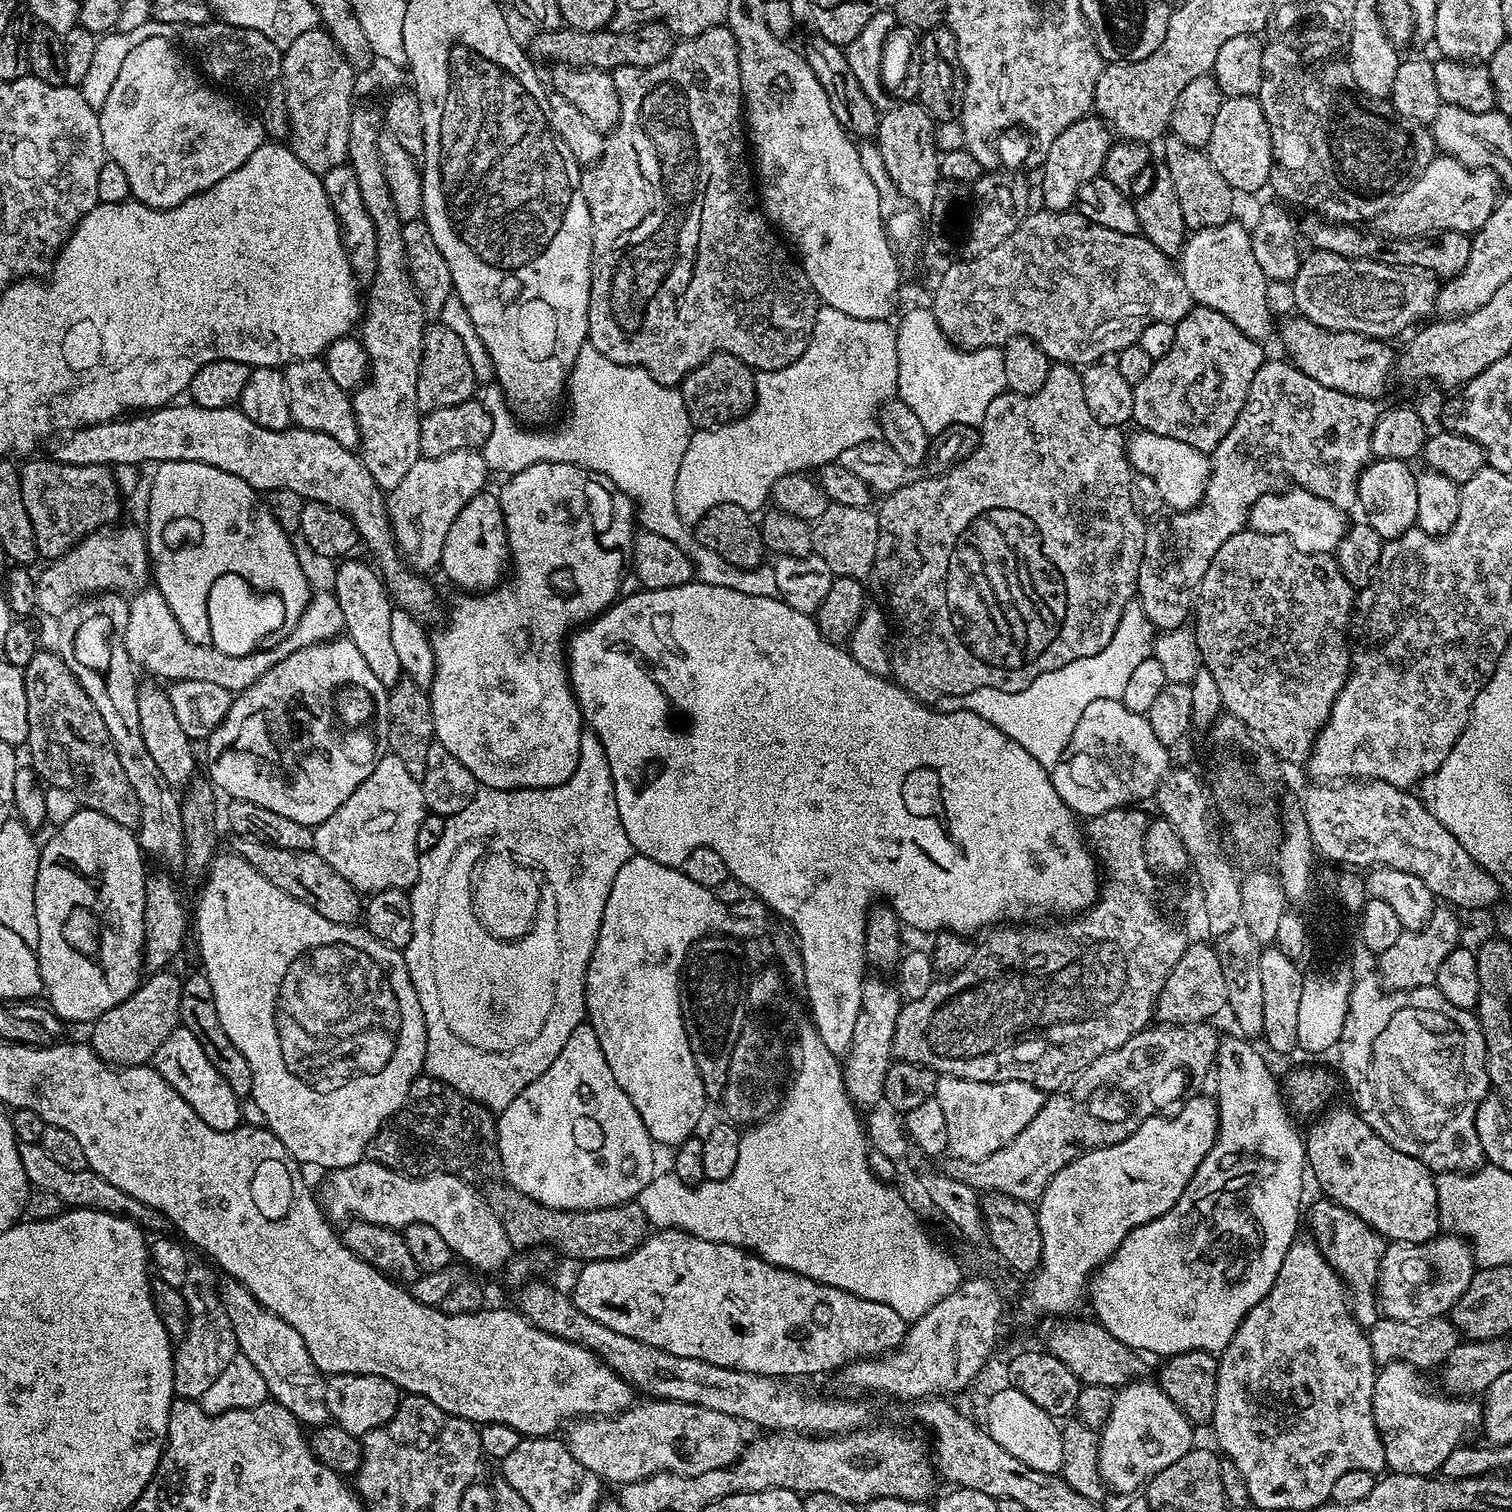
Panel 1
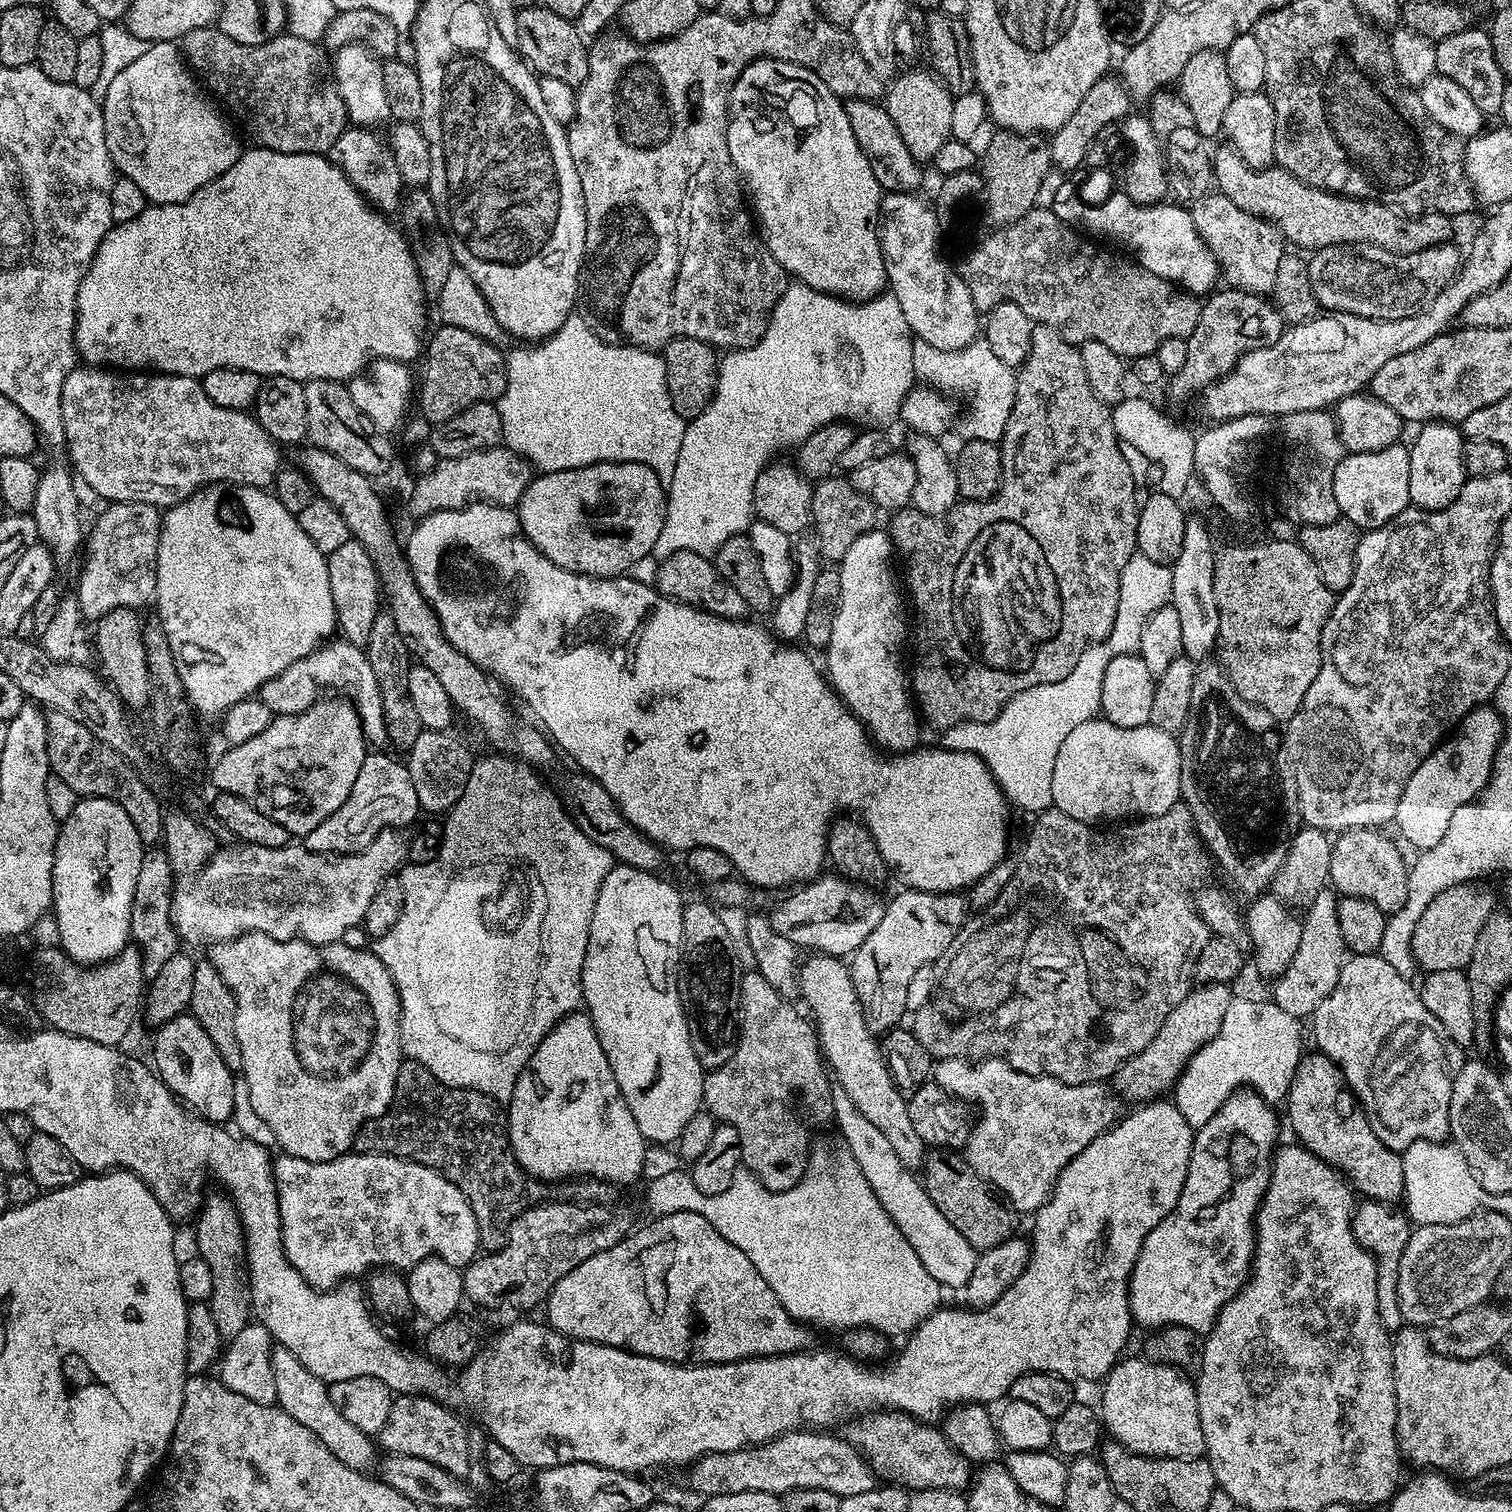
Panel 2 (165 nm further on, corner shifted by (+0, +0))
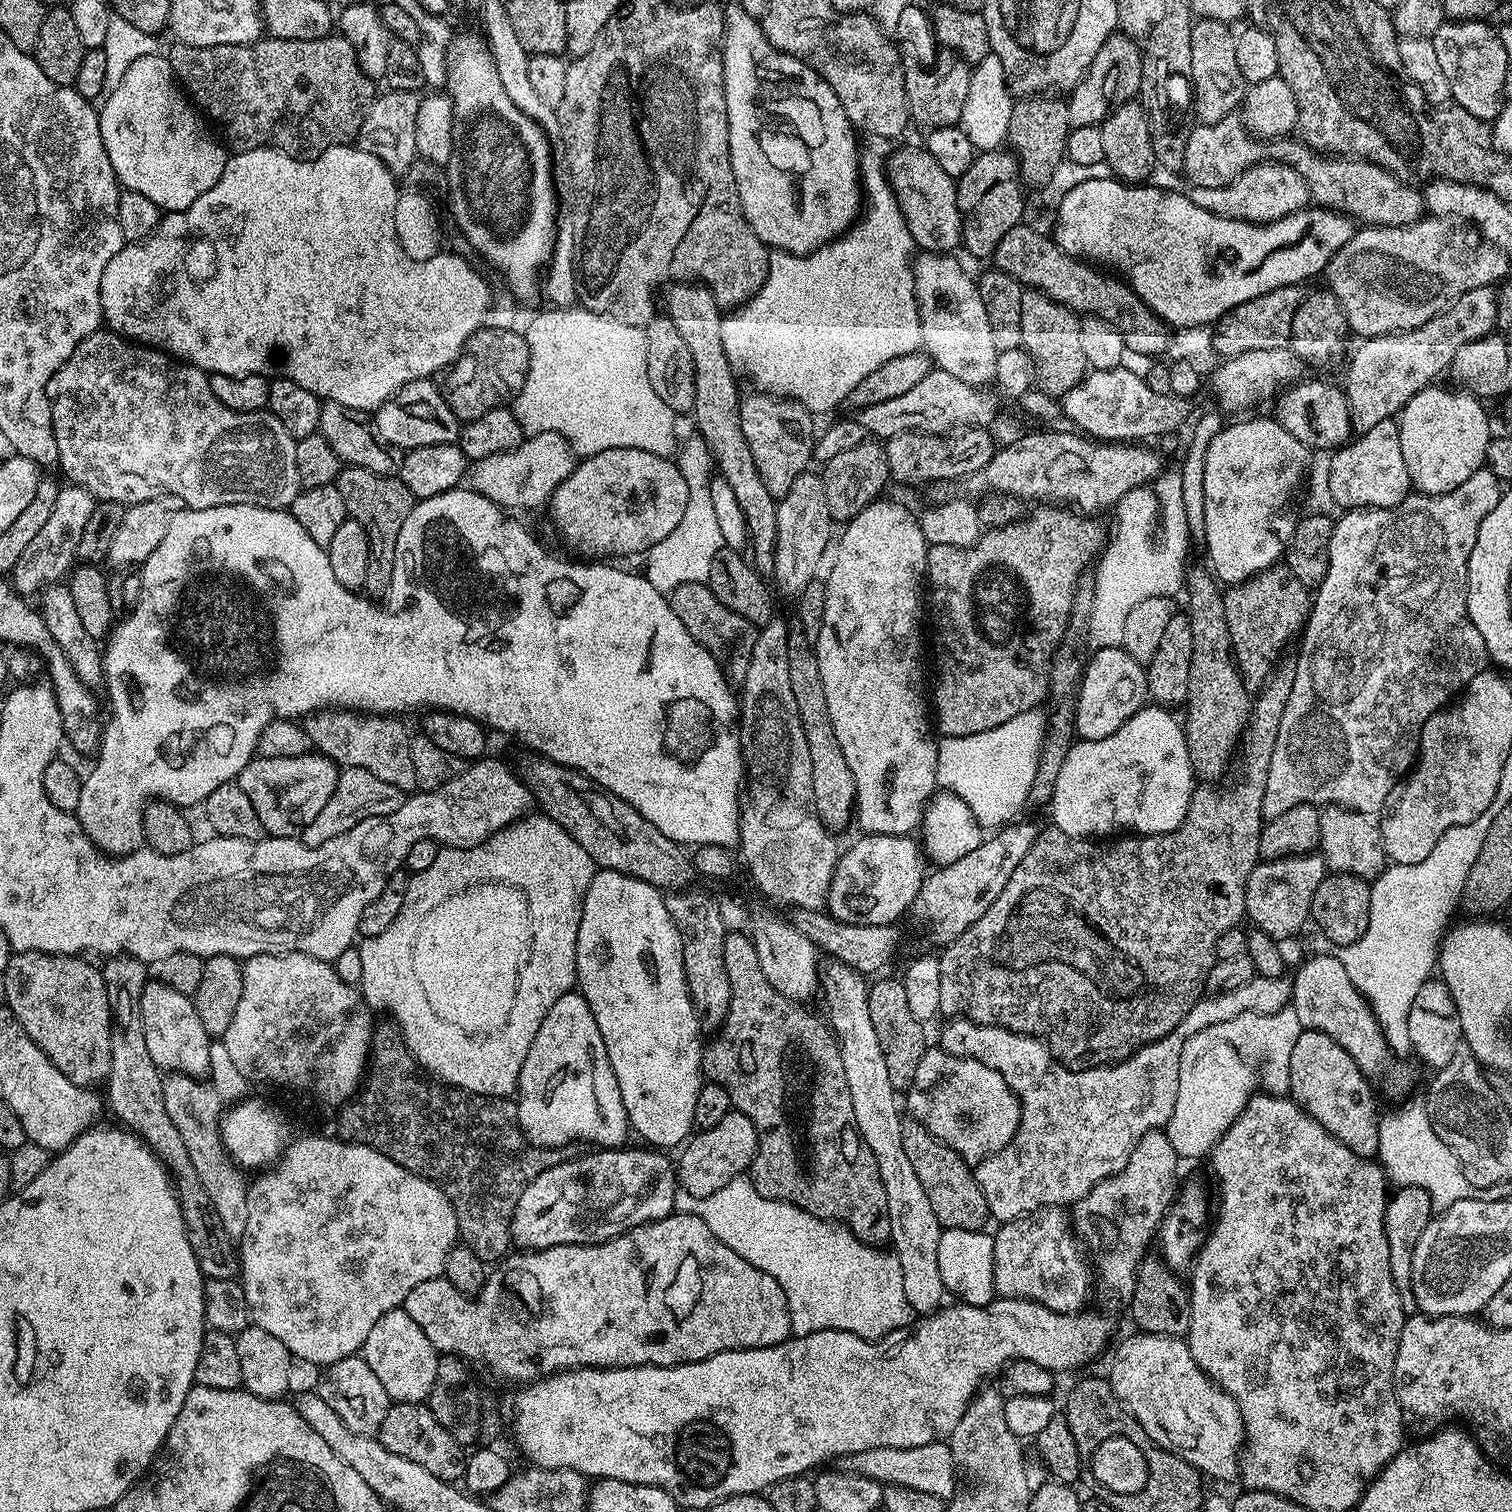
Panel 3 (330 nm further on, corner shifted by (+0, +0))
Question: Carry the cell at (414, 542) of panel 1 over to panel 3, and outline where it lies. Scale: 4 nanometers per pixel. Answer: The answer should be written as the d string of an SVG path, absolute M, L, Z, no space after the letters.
M538 432L525 438L514 450L506 450L506 454L490 454L490 458L471 461L466 480L472 491L490 498L499 508L540 508L551 501L554 490L566 482L577 463L576 453L562 434Z

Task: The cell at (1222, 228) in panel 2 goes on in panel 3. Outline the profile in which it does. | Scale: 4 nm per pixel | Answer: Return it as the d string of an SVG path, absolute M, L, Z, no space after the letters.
M1279 162L1255 164L1226 186L1198 186L1191 189L1190 195L1194 206L1202 206L1202 210L1210 210L1231 220L1248 220L1251 224L1269 224L1310 204L1308 187L1302 174L1298 174L1296 168Z

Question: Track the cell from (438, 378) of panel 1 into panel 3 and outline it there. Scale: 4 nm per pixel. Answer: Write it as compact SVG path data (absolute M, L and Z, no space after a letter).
M485 326L468 339L459 358L448 365L442 376L440 392L446 398L446 406L450 406L462 422L482 418L482 414L515 401L526 382L529 366L530 350L523 332Z

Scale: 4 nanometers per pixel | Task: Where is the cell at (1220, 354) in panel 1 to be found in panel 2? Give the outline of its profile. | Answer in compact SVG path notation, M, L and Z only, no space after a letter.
M1228 286L1225 289L1225 292L1213 291L1203 301L1198 326L1194 326L1194 330L1186 338L1188 341L1186 362L1182 365L1182 370L1178 370L1178 374L1170 378L1172 392L1180 400L1186 399L1187 396L1199 397L1205 388L1221 380L1247 352L1253 352L1262 346L1274 346L1274 342L1278 342L1278 338L1284 333L1286 322L1281 318L1279 308L1271 299L1255 292L1244 292L1241 288Z

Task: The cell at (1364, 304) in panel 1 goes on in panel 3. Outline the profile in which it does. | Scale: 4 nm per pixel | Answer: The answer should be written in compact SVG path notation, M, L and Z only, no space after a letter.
M1428 214L1416 220L1413 224L1398 226L1397 228L1382 228L1379 226L1361 227L1356 235L1350 238L1350 242L1346 242L1346 246L1342 246L1334 254L1334 258L1330 258L1326 269L1326 277L1328 276L1327 287L1338 298L1338 302L1344 311L1344 317L1348 319L1349 329L1353 333L1357 332L1357 337L1367 338L1370 336L1390 336L1397 332L1414 330L1418 326L1422 326L1422 322L1430 322L1430 318L1434 318L1443 308L1448 307L1452 301L1457 300L1462 294L1466 294L1466 290L1474 290L1478 286L1495 285L1497 282L1503 281L1504 277L1509 275L1509 272L1510 261L1491 242L1485 240L1475 228L1465 226L1461 221L1451 216L1434 216Z

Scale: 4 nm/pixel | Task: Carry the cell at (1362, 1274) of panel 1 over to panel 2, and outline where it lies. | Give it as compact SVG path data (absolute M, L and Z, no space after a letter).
M1361 1199L1352 1212L1354 1238L1376 1259L1378 1270L1378 1314L1389 1333L1395 1334L1405 1327L1402 1310L1398 1306L1398 1266L1402 1266L1402 1254L1412 1237L1413 1225L1399 1207L1383 1204L1380 1200Z

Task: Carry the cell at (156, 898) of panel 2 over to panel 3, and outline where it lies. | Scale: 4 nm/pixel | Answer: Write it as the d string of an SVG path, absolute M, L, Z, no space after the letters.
M121 954L107 957L102 971L104 989L112 1007L112 1057L106 1081L107 1107L109 1104L113 1114L120 1119L117 1121L139 1136L167 1168L182 1210L190 1250L194 1250L194 1258L205 1280L235 1280L240 1275L237 1241L226 1234L222 1218L218 1218L218 1210L214 1210L214 1202L210 1202L210 1194L206 1194L206 1186L202 1186L202 1178L198 1178L198 1170L194 1170L194 1162L190 1162L190 1154L186 1146L182 1146L182 1137L178 1135L170 1114L166 1114L166 1101L162 1099L164 1076L160 1068L154 1066L150 1050L146 1050L146 1030L142 1026L140 1003L142 990L150 979L149 965L133 956Z

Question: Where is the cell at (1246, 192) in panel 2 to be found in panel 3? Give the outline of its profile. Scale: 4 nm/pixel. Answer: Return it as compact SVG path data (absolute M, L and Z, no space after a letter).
M1236 114L1213 124L1197 123L1195 127L1188 133L1182 169L1182 176L1189 180L1192 188L1226 186L1255 164L1279 162L1296 168L1298 174L1302 174L1309 197L1319 207L1342 212L1361 225L1397 228L1413 224L1425 215L1424 198L1419 187L1405 182L1393 172L1387 172L1382 166L1371 164L1369 160L1333 155L1325 158L1303 140L1291 135L1274 140L1262 140L1251 135L1243 119Z

